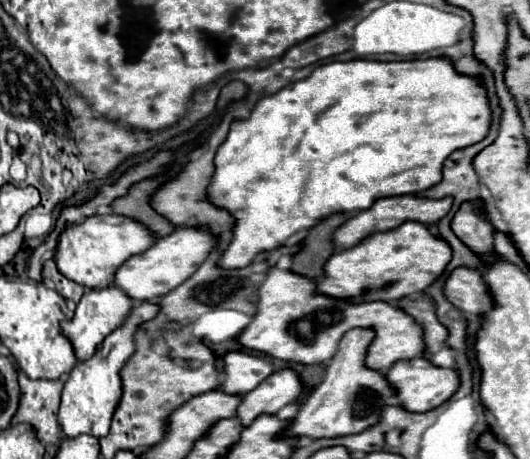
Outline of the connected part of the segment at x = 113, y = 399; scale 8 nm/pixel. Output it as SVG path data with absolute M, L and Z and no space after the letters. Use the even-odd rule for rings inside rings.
M149 300L141 302L137 308L131 310L125 324L119 326L117 330L113 330L103 340L103 346L91 358L87 358L85 362L79 362L71 370L69 382L65 382L61 410L59 410L59 424L67 438L73 438L79 434L93 434L97 438L107 436L113 414L123 396L121 370L127 364L127 360L135 354L135 332L143 322L153 320L159 314L159 310L161 310L161 306L155 302L149 302Z

